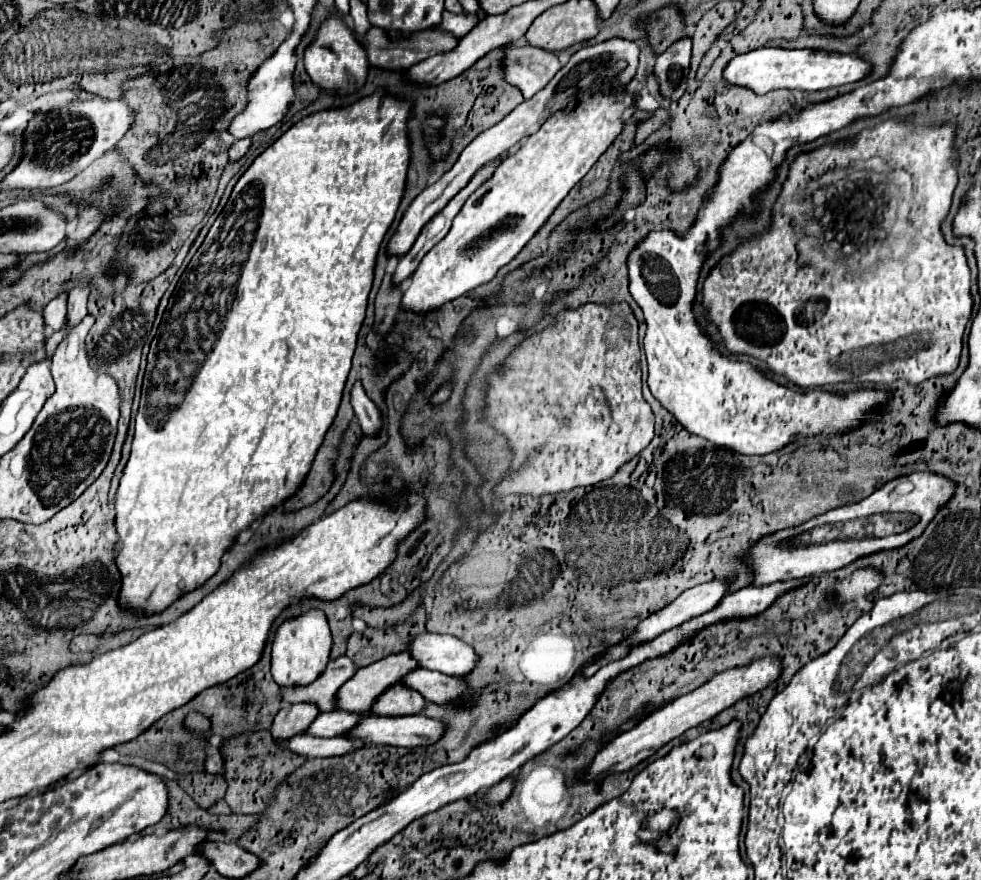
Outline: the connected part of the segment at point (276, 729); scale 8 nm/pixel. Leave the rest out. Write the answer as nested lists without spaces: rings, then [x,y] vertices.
[[[296,703],[296,705],[290,705],[288,709],[280,709],[278,715],[274,717],[272,737],[288,739],[292,735],[302,733],[318,713],[320,711],[316,703]]]

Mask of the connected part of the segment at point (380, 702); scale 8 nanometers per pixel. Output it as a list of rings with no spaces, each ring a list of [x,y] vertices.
[[[394,683],[392,687],[386,689],[386,693],[374,699],[372,711],[376,715],[414,715],[422,713],[424,705],[426,701],[418,691],[402,683]]]

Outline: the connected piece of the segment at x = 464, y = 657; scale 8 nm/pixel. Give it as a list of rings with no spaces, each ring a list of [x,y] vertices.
[[[428,631],[410,639],[406,651],[414,661],[418,661],[420,667],[458,677],[468,673],[476,661],[474,649],[464,641]]]

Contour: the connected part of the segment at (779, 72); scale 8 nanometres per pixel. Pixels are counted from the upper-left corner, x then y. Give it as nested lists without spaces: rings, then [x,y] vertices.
[[[760,47],[730,59],[724,67],[724,81],[728,85],[738,85],[752,89],[762,95],[774,89],[802,89],[802,91],[818,91],[830,89],[846,83],[854,83],[870,71],[870,65],[854,55],[832,53],[832,51],[814,51],[814,49],[778,49],[778,47]]]

